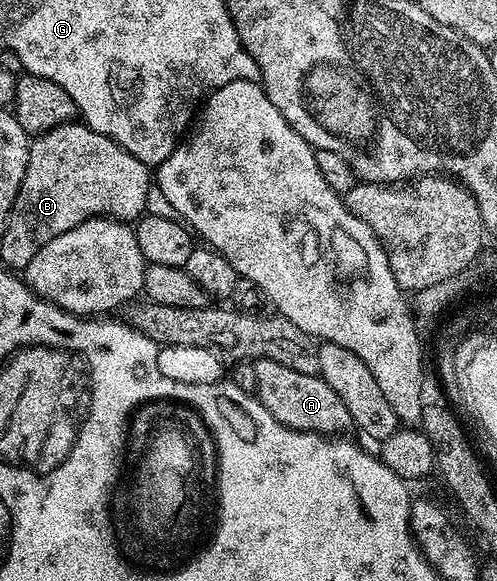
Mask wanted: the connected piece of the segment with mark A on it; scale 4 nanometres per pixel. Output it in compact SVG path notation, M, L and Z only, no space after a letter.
M271 360L253 361L258 383L258 401L280 422L297 432L320 432L323 434L346 434L351 431L352 421L344 398L324 382L321 375L300 374L300 370L291 370L280 366L280 362Z

